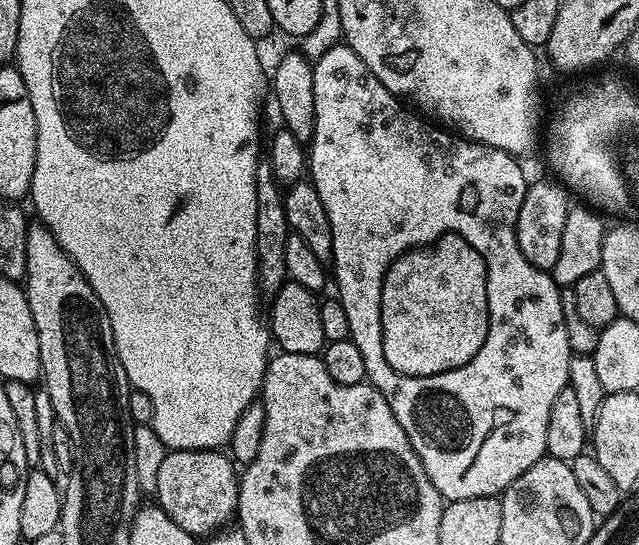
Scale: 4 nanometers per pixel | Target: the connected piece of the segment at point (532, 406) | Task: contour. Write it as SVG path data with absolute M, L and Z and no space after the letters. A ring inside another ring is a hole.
M343 42L326 50L326 54L322 54L322 58L318 58L313 63L312 73L314 74L316 121L314 122L314 134L310 141L310 182L318 190L318 198L322 198L322 202L326 206L326 214L330 218L330 230L332 231L332 263L330 268L334 273L334 284L336 280L336 288L340 291L337 292L338 299L346 310L346 318L350 318L350 338L354 342L354 346L358 346L358 351L362 354L362 362L366 365L367 383L373 384L386 398L386 402L390 402L390 410L394 410L394 418L398 418L398 426L402 426L402 430L406 430L406 438L410 438L410 446L414 446L414 454L418 454L430 482L434 482L434 486L440 491L445 501L500 496L517 478L526 474L526 470L530 470L530 466L534 466L534 462L544 459L546 455L546 422L550 422L550 410L554 406L554 398L558 398L558 394L562 394L562 390L568 387L570 362L574 355L570 350L570 340L566 338L566 326L562 318L561 285L557 284L549 273L536 268L530 262L526 262L526 254L522 254L522 250L518 246L518 234L516 233L518 210L522 210L522 198L526 198L526 190L530 183L529 177L524 177L524 172L520 169L521 161L517 157L497 148L478 144L475 140L465 140L459 135L429 122L423 115L417 114L411 107L405 106L392 95L390 90L386 90L386 86L382 86L382 82L378 82L378 78L374 78L374 74L370 74L370 66L366 66L366 62L362 62L362 58L358 58L358 54L354 54L354 50L350 50ZM445 233L460 235L485 260L485 268L488 271L488 302L491 320L489 334L482 348L460 368L450 369L449 372L434 374L430 377L403 376L396 373L391 368L390 363L386 362L386 355L384 355L382 348L384 276L399 256L417 246L429 245Z

